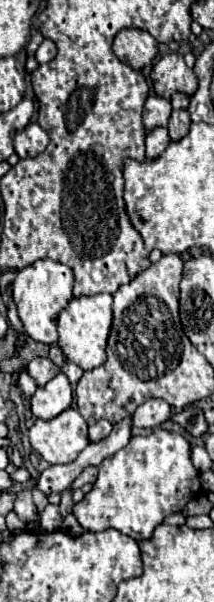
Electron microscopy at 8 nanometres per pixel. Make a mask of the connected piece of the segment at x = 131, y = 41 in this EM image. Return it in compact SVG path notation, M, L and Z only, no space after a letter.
M122 29L116 37L114 37L114 55L130 65L132 69L140 71L144 65L150 65L152 59L158 55L158 47L156 47L156 39L142 29Z

